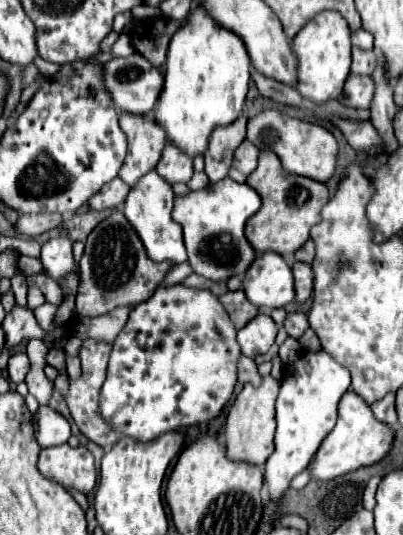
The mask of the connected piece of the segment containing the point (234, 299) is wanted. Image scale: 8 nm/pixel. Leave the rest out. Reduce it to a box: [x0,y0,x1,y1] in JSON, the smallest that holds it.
[220,290,258,330]

